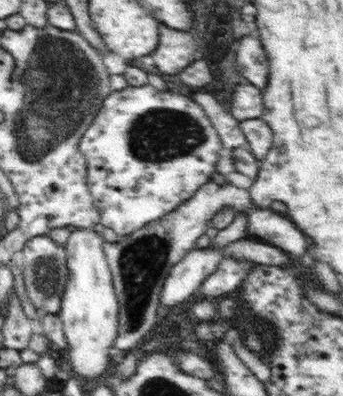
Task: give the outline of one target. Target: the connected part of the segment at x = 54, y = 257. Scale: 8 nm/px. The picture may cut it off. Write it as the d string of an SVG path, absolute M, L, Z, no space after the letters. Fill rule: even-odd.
M49 235L34 236L24 245L18 256L23 271L26 294L35 309L46 310L49 314L59 314L63 290L68 280L67 252Z

